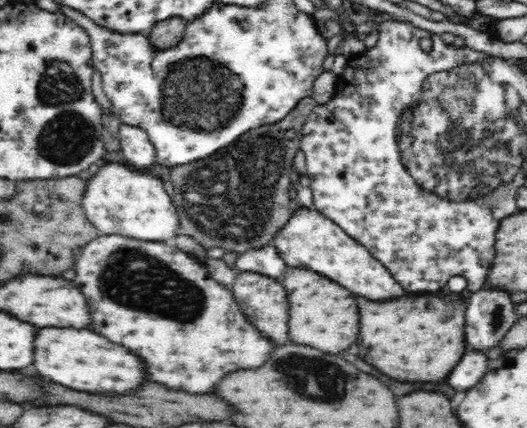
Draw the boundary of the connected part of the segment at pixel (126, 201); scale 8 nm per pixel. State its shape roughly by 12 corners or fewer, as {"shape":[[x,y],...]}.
{"shape":[[117,163],[81,202],[101,235],[172,243],[179,217],[163,183]]}

